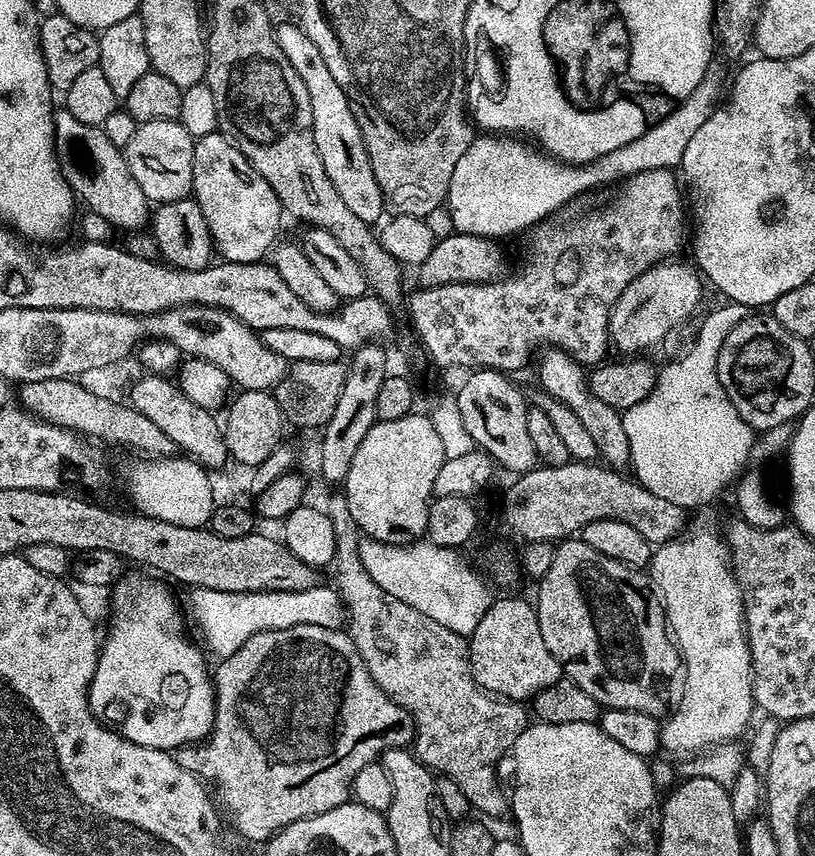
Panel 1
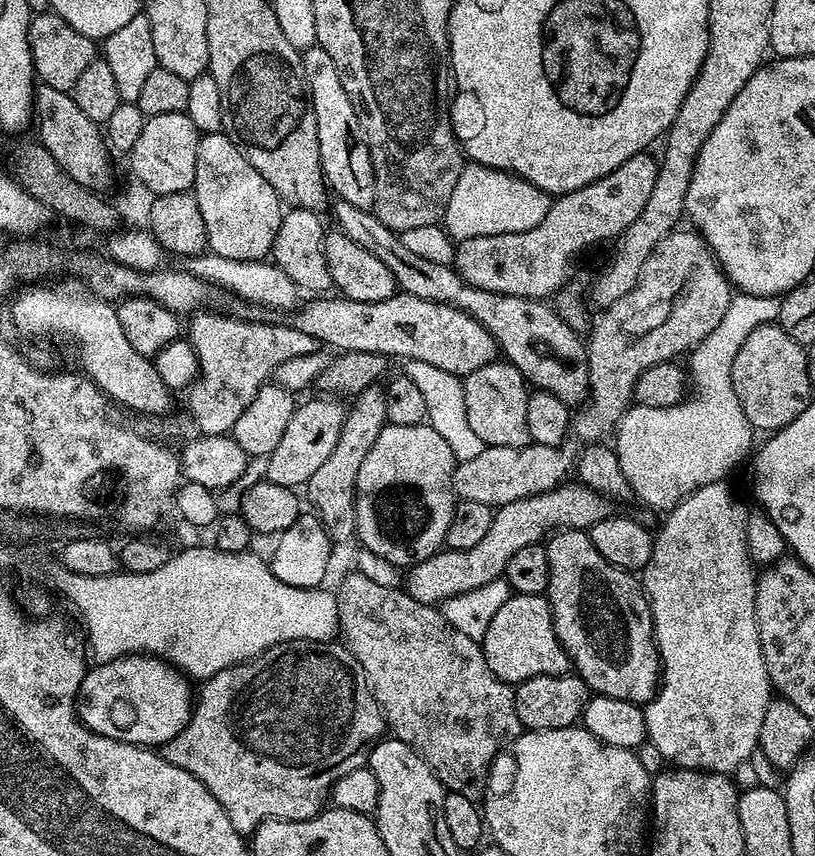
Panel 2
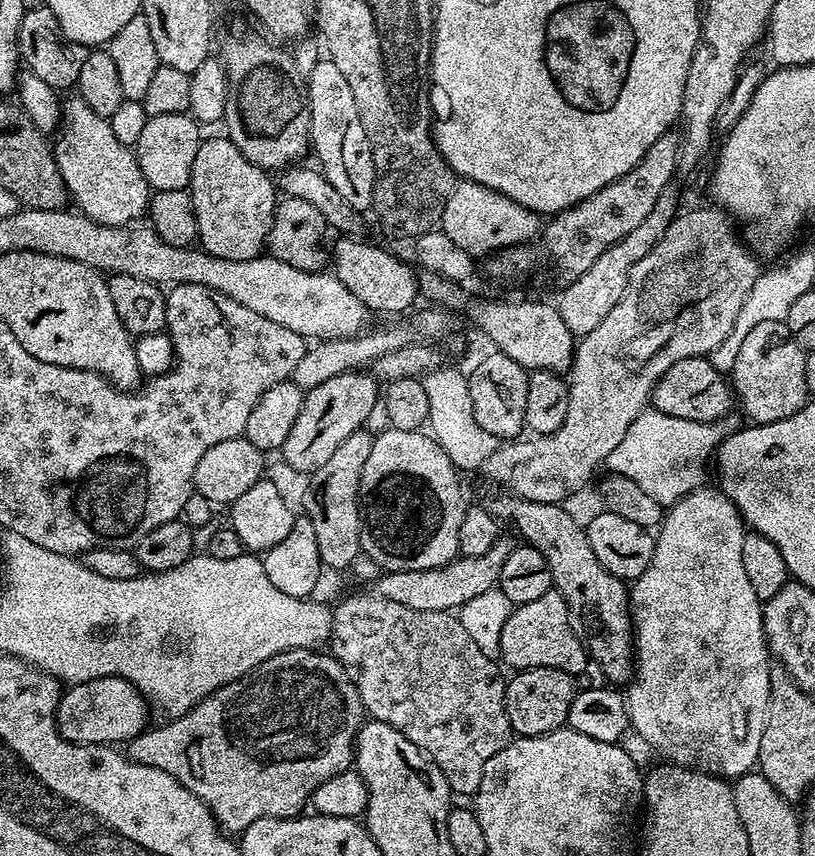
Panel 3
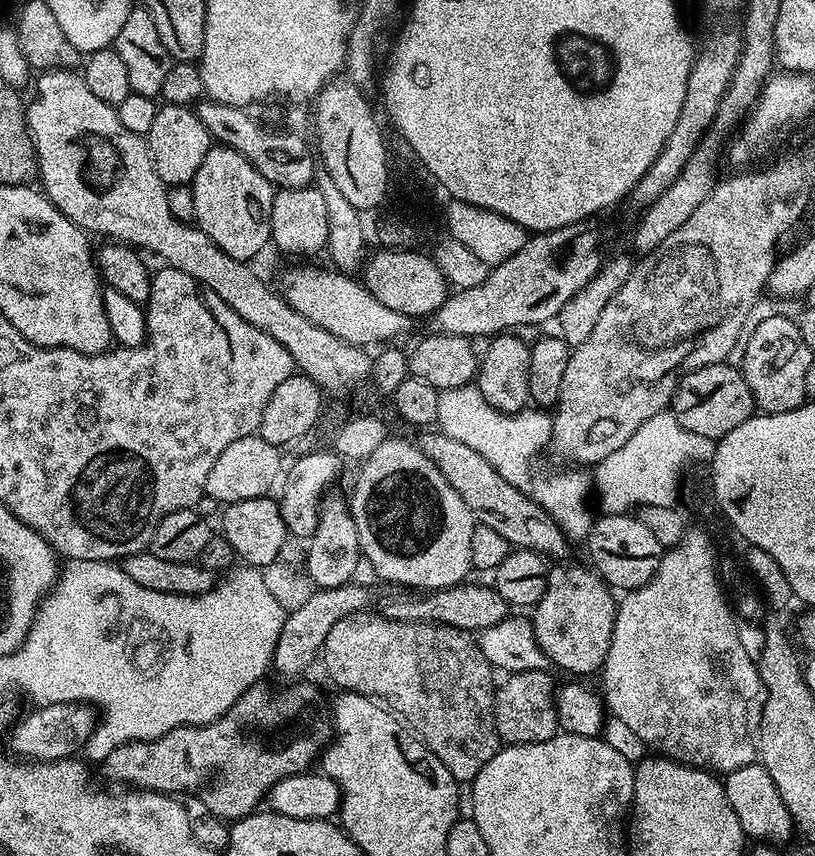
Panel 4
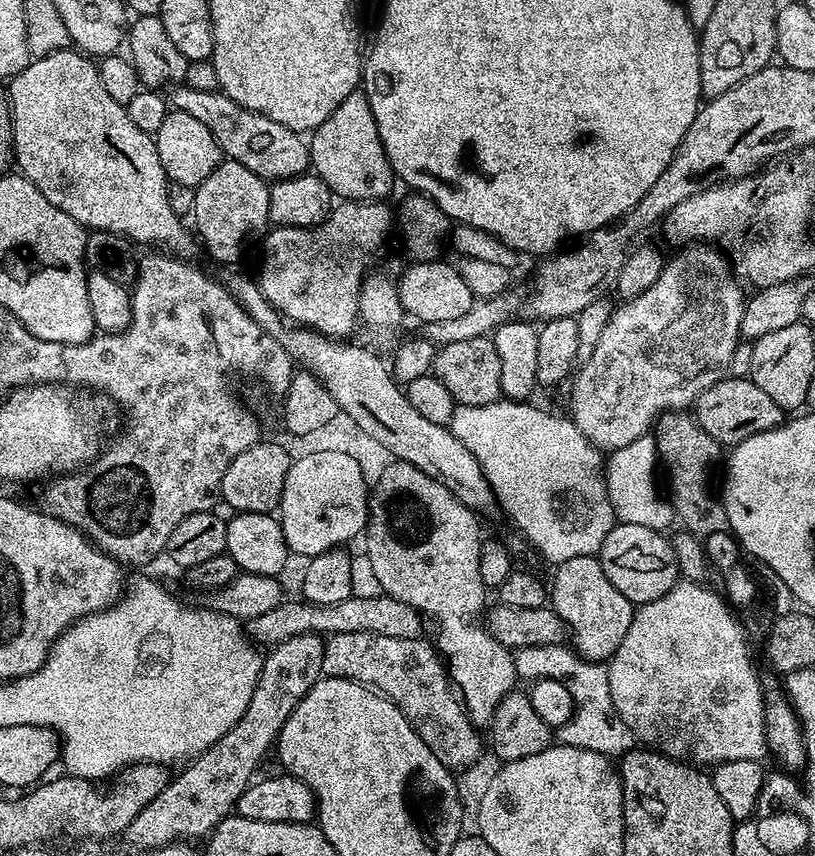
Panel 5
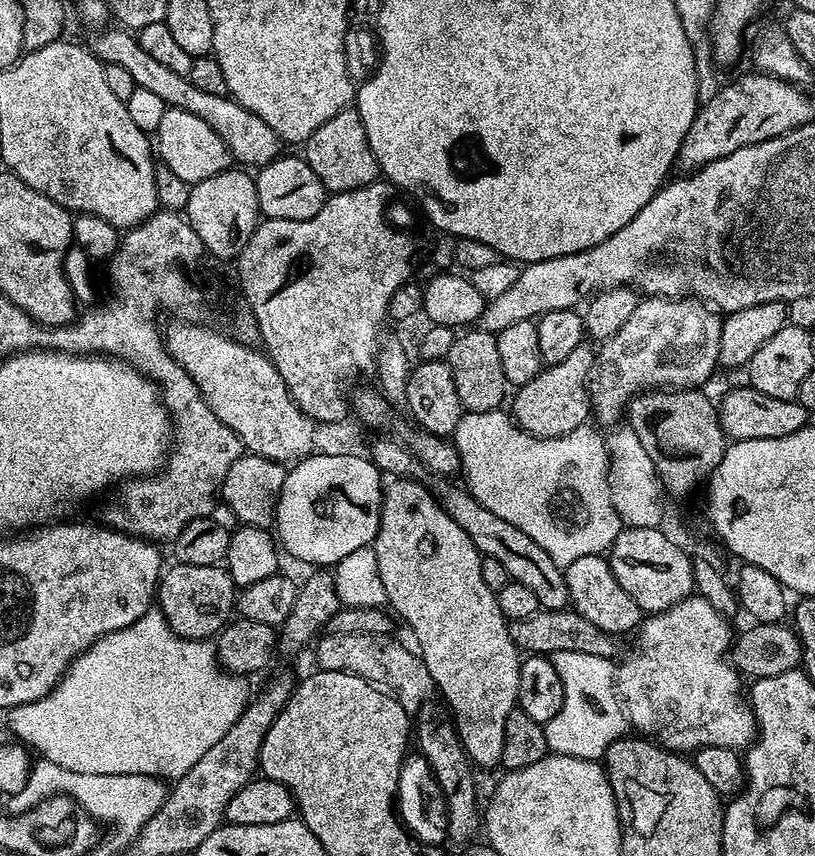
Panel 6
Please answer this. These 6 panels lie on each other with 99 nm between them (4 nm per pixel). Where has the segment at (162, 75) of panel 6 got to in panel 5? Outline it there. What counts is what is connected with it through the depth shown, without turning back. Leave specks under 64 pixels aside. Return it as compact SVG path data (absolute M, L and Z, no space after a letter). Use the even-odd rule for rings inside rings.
M176 86L169 92L172 93L167 93L166 99L175 111L190 114L190 118L198 118L198 122L202 122L202 126L206 126L206 130L214 134L214 142L227 159L246 166L246 170L258 174L261 180L275 182L291 176L302 176L309 171L310 144L301 133L290 130L262 114L251 112L249 108L244 108L241 104L235 104L229 96L219 90L196 90L187 86Z

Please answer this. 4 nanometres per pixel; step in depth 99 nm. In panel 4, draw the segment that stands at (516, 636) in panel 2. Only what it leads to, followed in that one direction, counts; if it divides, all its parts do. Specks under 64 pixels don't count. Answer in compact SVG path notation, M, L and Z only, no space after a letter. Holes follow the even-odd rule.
M553 567L548 573L548 589L534 606L536 617L530 620L541 650L568 672L603 669L618 624L618 600L612 597L613 589L599 572L588 568Z

